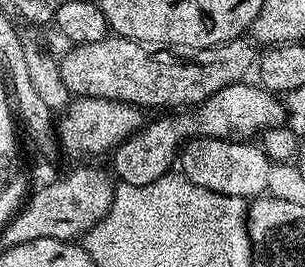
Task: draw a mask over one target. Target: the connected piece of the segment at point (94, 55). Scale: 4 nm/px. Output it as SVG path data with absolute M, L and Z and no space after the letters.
M108 36L98 43L74 45L59 65L63 84L67 84L70 95L79 98L115 100L142 108L192 108L215 96L219 88L242 81L259 61L258 47L245 36L200 51L198 62L184 62L173 54L169 48L150 48L130 38Z

